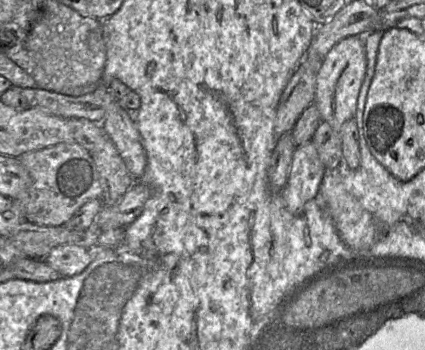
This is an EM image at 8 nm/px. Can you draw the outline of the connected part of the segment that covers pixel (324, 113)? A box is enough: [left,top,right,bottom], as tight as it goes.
[314,36,366,132]

